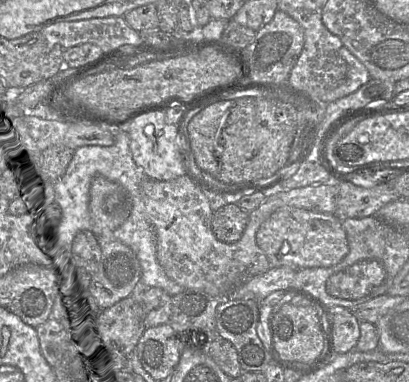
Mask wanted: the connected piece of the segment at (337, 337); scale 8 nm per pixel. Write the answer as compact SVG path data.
M342 306L330 307L333 317L333 345L336 353L347 353L354 349L360 336L360 321Z

